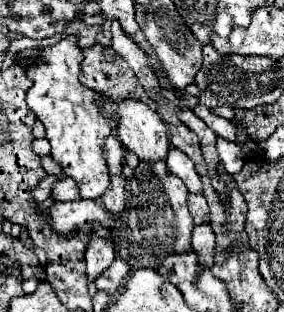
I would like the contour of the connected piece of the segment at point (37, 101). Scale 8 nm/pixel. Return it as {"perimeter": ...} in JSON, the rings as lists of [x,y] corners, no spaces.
{"perimeter":[[[65,36],[53,46],[39,48],[37,54],[29,58],[29,66],[25,66],[27,76],[33,82],[27,92],[27,104],[47,130],[51,156],[63,166],[67,176],[77,180],[81,198],[97,200],[109,188],[109,172],[103,160],[103,140],[111,134],[111,122],[117,122],[119,116],[103,116],[103,108],[109,100],[79,80],[81,62],[83,50],[77,46],[77,36]]]}

